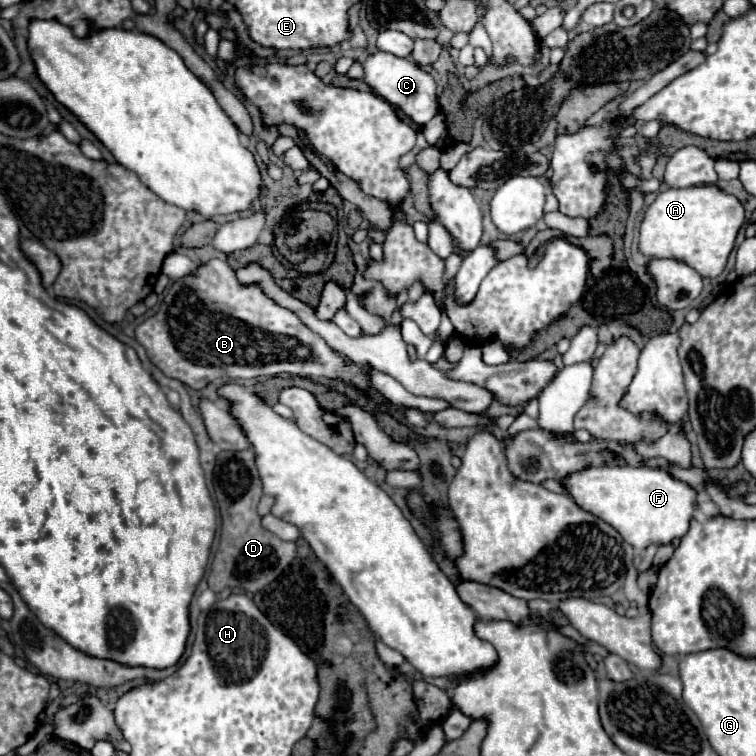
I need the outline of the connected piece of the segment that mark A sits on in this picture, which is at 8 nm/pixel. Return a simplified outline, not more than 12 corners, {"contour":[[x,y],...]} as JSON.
{"contour":[[716,186],[668,188],[638,250],[722,274],[744,222]]}

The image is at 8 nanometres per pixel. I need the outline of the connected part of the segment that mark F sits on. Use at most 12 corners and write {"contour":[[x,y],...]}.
{"contour":[[594,466],[564,478],[638,552],[682,538],[698,490],[666,470]]}

